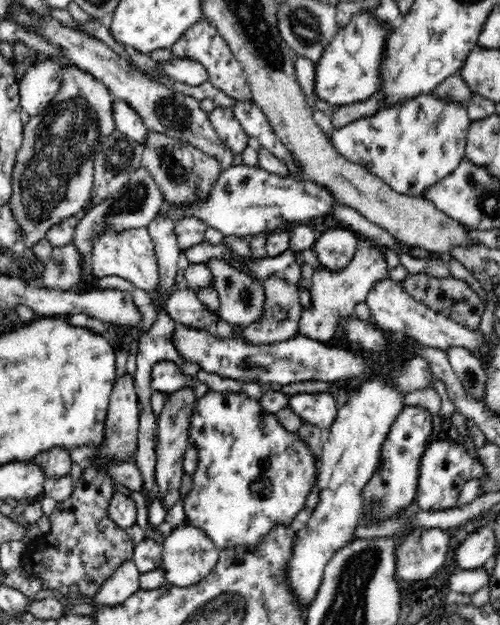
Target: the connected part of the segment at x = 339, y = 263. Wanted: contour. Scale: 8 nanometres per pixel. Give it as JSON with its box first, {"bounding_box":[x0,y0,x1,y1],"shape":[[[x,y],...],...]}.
{"bounding_box":[313,226,358,272],"shape":[[[341,226],[321,230],[313,246],[320,268],[329,272],[341,272],[353,260],[358,237],[357,233]]]}

